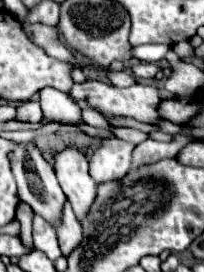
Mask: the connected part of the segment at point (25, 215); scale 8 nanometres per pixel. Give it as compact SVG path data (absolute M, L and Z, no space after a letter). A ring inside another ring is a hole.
M20 202L16 211L16 219L20 222L21 225L20 238L22 244L23 237L26 239L32 237L32 217L33 212L31 207L24 202Z

